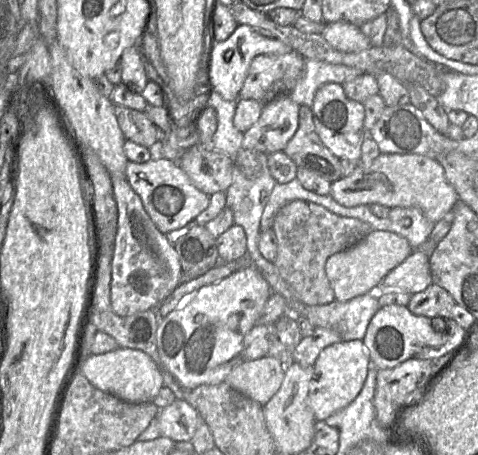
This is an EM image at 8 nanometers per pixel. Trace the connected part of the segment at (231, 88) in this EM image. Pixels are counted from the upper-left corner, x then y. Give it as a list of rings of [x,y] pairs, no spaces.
[[[239,24],[231,36],[222,42],[214,42],[209,67],[209,80],[213,91],[227,101],[237,101],[253,59],[259,55],[284,55],[293,49],[282,41],[262,35],[249,25]]]

